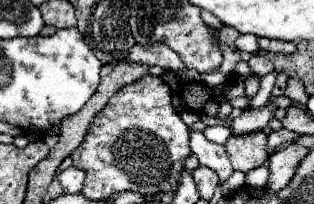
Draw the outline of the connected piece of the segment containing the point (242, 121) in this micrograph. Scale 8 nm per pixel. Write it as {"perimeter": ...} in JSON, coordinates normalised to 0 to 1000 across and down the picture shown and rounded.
{"perimeter":[[[854,490],[854,510],[834,529],[783,529],[771,549],[771,569],[745,588],[739,657],[790,657],[790,647],[822,647],[822,637],[847,627],[854,588],[873,569],[879,529],[885,520],[866,490]]]}

